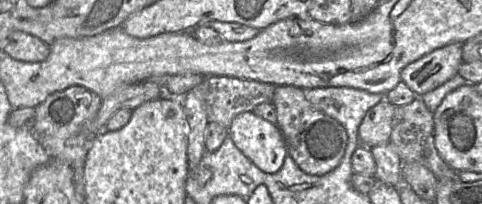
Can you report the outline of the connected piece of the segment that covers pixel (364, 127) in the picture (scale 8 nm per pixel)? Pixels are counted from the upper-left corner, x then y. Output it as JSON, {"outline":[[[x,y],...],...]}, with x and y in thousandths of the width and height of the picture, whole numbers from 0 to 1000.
{"outline":[[[803,480],[768,529],[743,637],[749,716],[772,725],[809,691],[822,520]]]}

